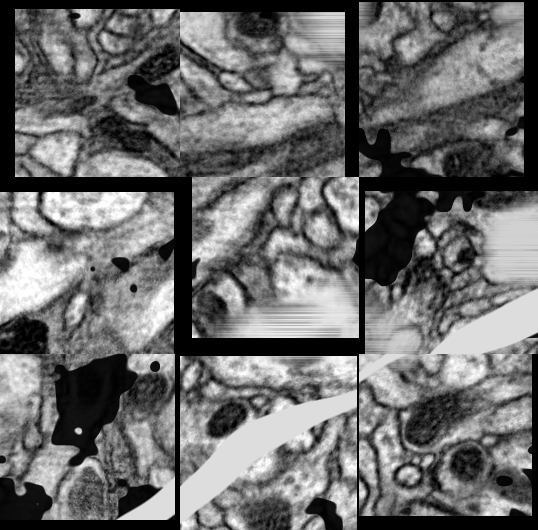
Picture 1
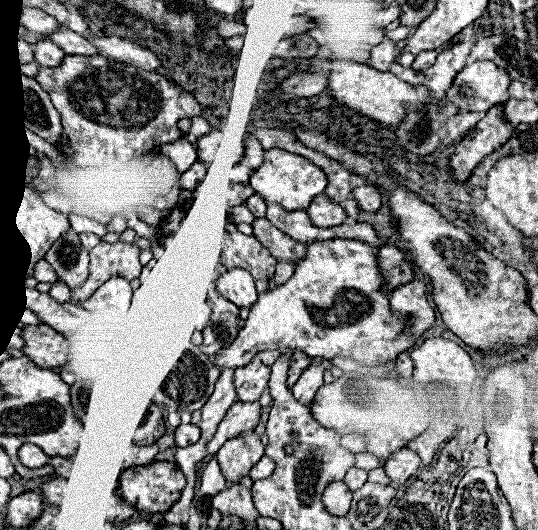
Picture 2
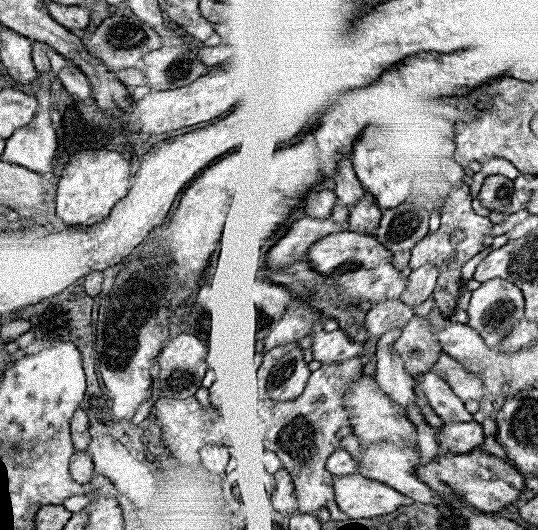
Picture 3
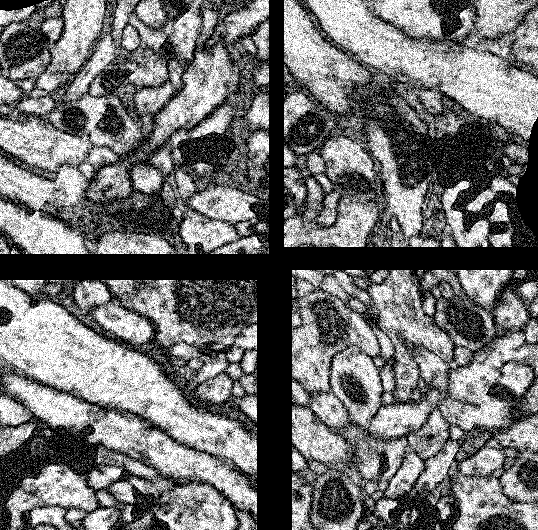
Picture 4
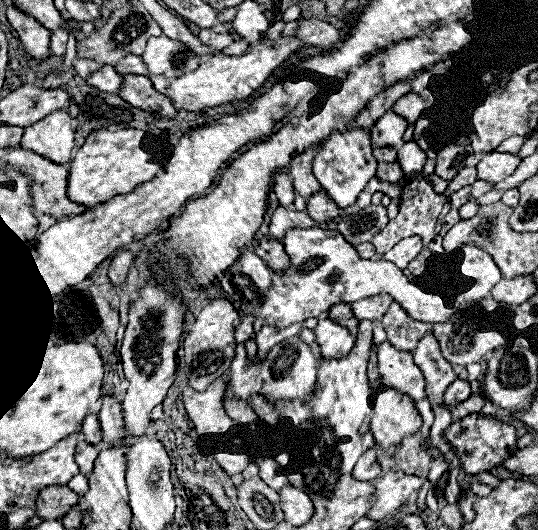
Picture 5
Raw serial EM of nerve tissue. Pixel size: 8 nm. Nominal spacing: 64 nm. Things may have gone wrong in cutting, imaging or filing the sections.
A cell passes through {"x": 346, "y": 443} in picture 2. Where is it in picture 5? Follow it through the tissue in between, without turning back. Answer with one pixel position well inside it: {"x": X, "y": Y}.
{"x": 259, "y": 406}

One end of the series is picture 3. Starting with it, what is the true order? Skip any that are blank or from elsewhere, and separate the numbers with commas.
3, 4, 5, 1, 2

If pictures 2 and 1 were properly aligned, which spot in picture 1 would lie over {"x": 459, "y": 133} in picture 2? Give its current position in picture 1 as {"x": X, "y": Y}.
{"x": 180, "y": 147}

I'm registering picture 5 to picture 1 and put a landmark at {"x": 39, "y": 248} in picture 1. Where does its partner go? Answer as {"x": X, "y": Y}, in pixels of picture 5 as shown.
{"x": 72, "y": 229}

